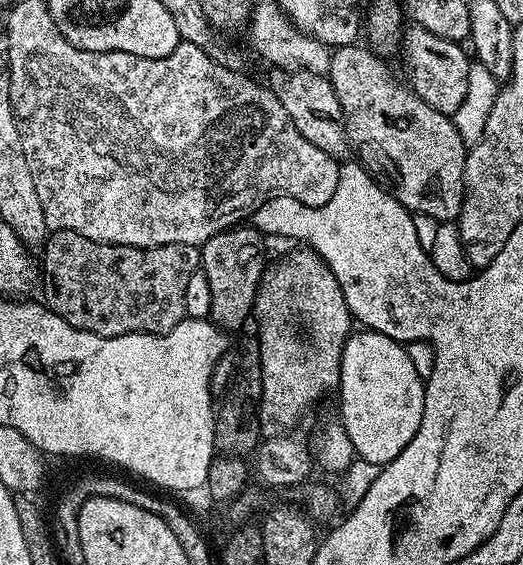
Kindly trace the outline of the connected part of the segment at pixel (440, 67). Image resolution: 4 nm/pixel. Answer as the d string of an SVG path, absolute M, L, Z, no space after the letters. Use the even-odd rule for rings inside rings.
M413 25L410 28L409 32L408 30L404 32L403 47L405 43L405 63L409 66L410 81L408 80L408 82L411 84L411 90L423 101L427 101L427 105L431 105L431 109L439 109L439 113L452 117L459 109L459 105L463 105L463 93L467 93L470 56L465 56L465 51L461 48L464 46L460 42L439 37L420 25Z

